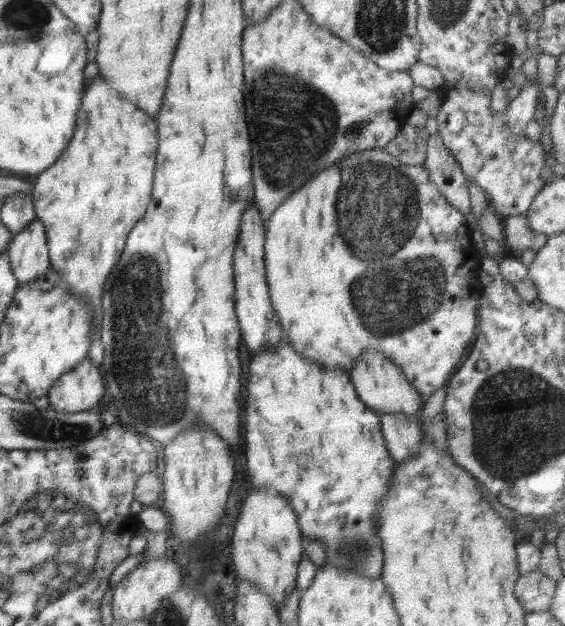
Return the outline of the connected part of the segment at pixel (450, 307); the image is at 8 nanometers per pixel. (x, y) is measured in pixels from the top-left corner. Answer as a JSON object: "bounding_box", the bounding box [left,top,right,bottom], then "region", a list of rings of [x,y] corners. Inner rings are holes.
{"bounding_box":[264,148,486,399],"region":[[[379,148],[379,150],[364,150],[361,153],[354,154],[354,156],[348,156],[348,158],[340,160],[340,162],[336,162],[336,166],[328,166],[328,168],[320,170],[314,178],[310,178],[310,180],[300,187],[300,189],[286,197],[286,199],[282,201],[282,204],[274,210],[274,213],[270,216],[268,224],[266,224],[265,227],[264,264],[272,308],[278,315],[279,324],[285,333],[285,339],[288,340],[288,343],[292,345],[292,348],[296,350],[296,352],[308,359],[312,359],[312,361],[318,361],[321,365],[340,367],[340,369],[350,372],[350,370],[352,370],[352,365],[354,365],[354,361],[356,361],[356,357],[360,357],[360,353],[364,353],[364,351],[368,351],[368,349],[378,349],[378,351],[384,353],[384,356],[388,357],[388,360],[399,366],[408,382],[410,382],[425,399],[442,385],[446,384],[452,375],[450,373],[452,372],[452,368],[460,362],[460,358],[462,358],[466,346],[470,344],[470,340],[472,340],[472,336],[477,330],[477,312],[480,306],[480,296],[486,288],[486,279],[481,275],[480,271],[481,257],[478,250],[472,244],[472,230],[467,223],[465,216],[454,206],[451,206],[446,200],[446,197],[444,197],[439,189],[430,181],[428,170],[423,164],[416,166],[404,165],[403,163],[400,163],[394,155],[388,153],[386,148]],[[356,284],[358,284],[360,288],[366,286],[364,290],[366,290],[368,294],[366,294],[366,296],[364,296],[364,294],[352,294],[352,290],[356,290]]]}

